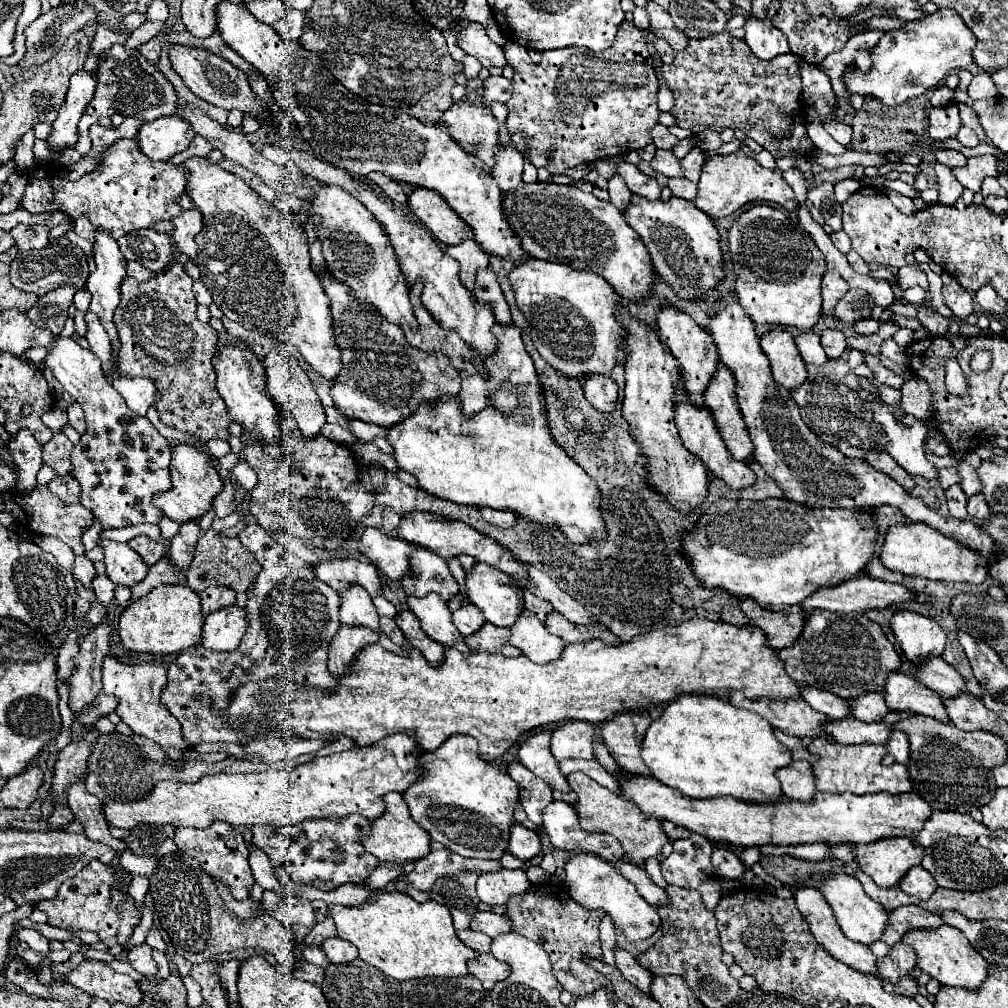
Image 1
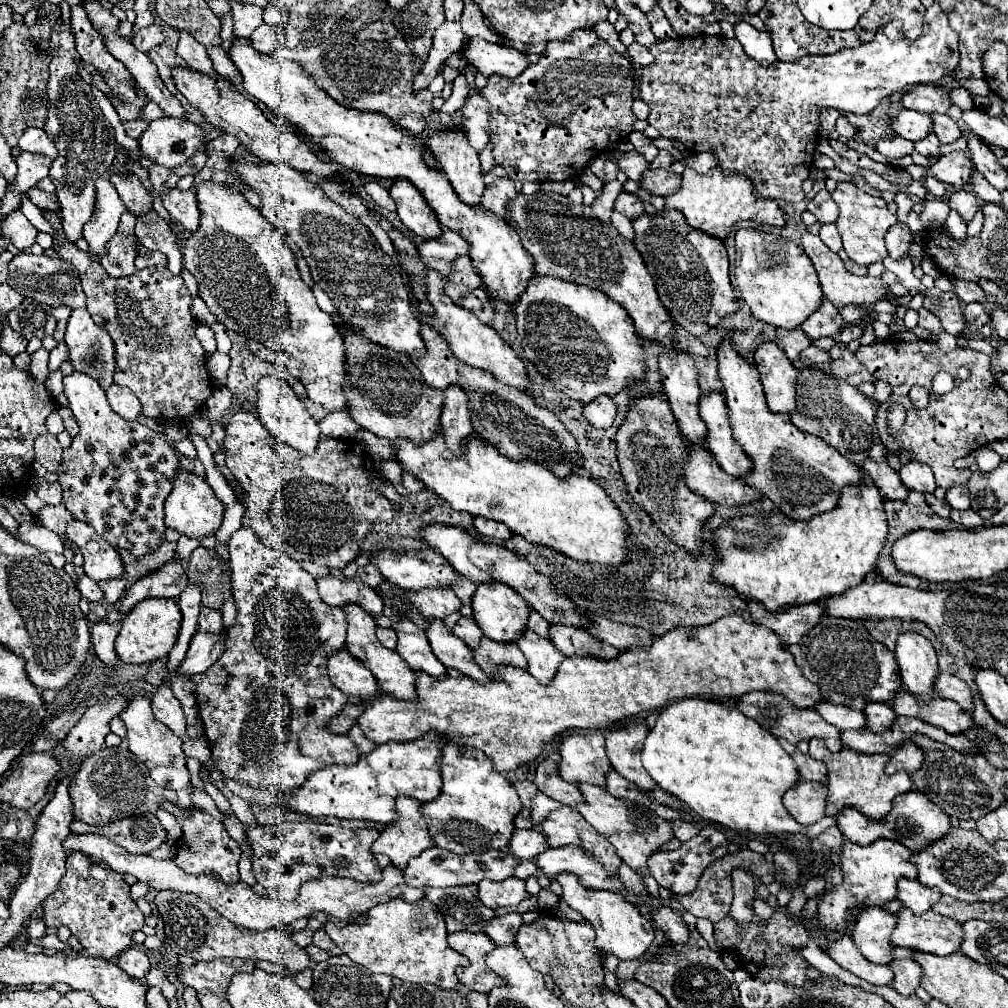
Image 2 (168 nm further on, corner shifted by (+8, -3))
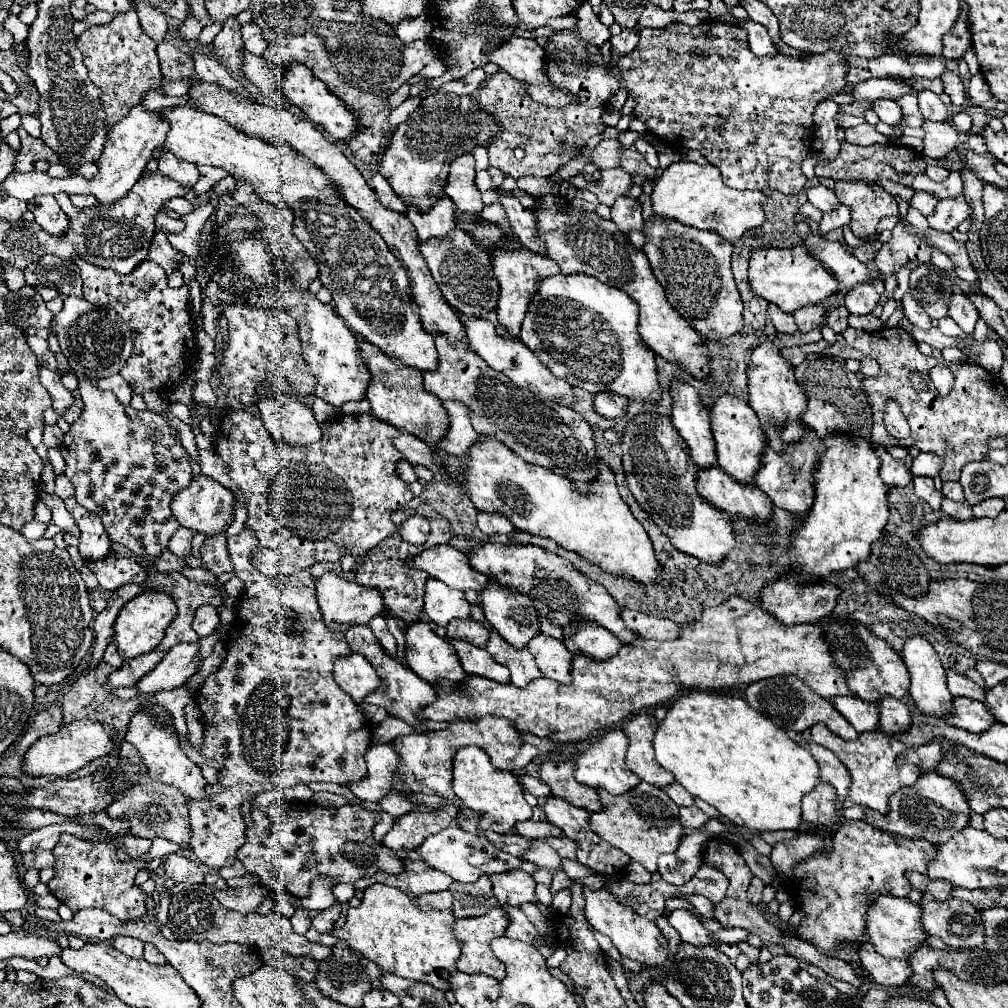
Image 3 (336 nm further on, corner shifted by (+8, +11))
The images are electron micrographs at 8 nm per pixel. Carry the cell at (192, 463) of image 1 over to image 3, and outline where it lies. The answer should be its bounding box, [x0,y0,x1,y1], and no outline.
[171,476,235,536]

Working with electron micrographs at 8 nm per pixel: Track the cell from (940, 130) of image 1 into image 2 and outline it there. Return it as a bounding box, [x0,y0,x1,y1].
[893,110,933,142]

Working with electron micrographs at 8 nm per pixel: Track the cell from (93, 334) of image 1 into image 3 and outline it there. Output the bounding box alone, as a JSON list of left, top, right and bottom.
[49,296,133,380]

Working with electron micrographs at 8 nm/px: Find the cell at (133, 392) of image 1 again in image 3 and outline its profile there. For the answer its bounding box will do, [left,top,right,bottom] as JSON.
[95,374,131,404]

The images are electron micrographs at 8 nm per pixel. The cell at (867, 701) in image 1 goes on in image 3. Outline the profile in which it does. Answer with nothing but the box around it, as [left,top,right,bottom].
[877,696,911,734]

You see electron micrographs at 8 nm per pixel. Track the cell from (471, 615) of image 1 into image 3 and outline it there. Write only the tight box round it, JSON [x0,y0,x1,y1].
[447,620,489,648]

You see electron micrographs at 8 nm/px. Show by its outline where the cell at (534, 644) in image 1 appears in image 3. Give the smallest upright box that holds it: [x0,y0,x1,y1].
[529,634,573,684]

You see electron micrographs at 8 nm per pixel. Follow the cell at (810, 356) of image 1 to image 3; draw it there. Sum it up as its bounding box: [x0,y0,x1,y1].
[769,304,797,334]

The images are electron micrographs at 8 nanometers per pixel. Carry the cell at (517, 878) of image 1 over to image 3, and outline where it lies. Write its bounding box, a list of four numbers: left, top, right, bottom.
[491,870,537,906]

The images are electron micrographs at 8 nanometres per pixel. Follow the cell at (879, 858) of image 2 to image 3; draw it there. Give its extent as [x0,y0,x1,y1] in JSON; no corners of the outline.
[781,820,935,952]

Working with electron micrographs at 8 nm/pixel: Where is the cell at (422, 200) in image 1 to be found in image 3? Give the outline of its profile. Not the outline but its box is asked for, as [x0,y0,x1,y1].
[379,92,499,210]

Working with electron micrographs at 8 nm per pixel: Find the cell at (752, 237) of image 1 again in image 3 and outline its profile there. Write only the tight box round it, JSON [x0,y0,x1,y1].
[749,246,839,314]

